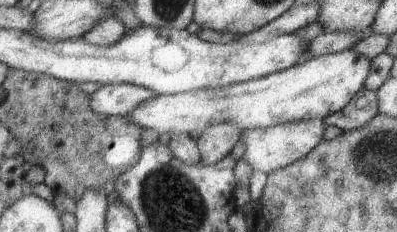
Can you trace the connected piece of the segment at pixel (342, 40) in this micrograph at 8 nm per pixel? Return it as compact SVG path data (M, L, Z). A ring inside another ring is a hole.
M371 29L363 33L321 33L317 35L313 41L310 41L307 51L301 55L299 64L301 62L309 61L313 57L319 57L325 54L332 54L349 49L361 41L367 34L371 34Z

